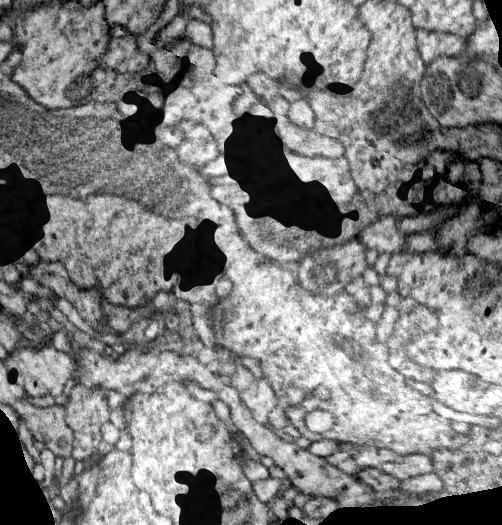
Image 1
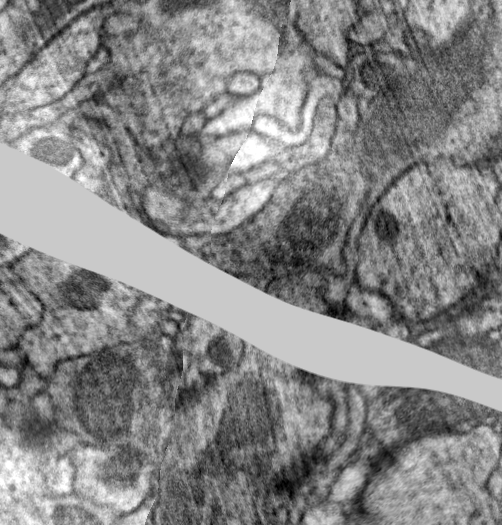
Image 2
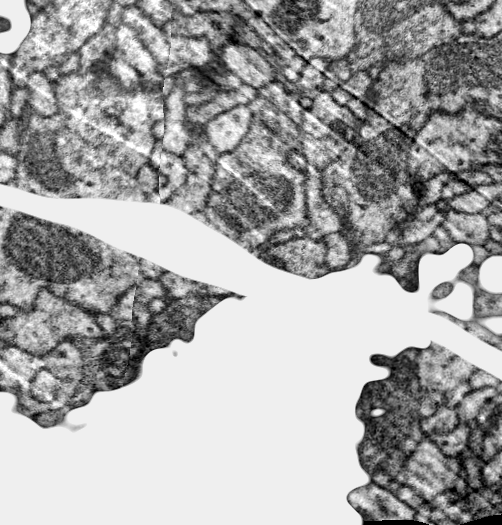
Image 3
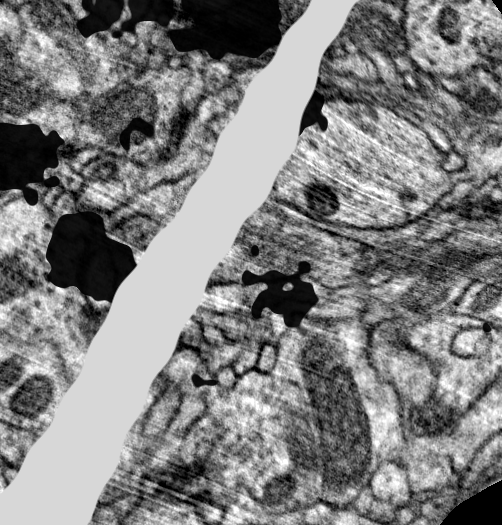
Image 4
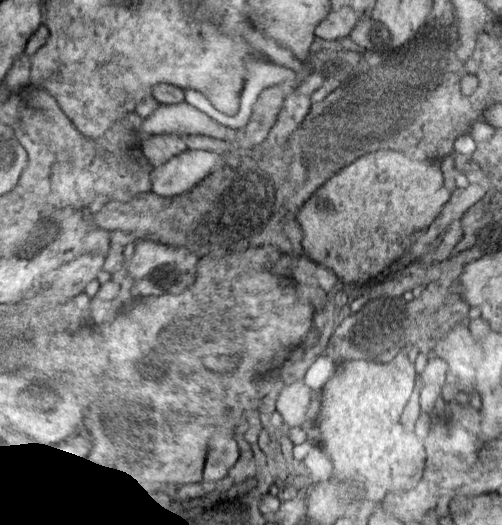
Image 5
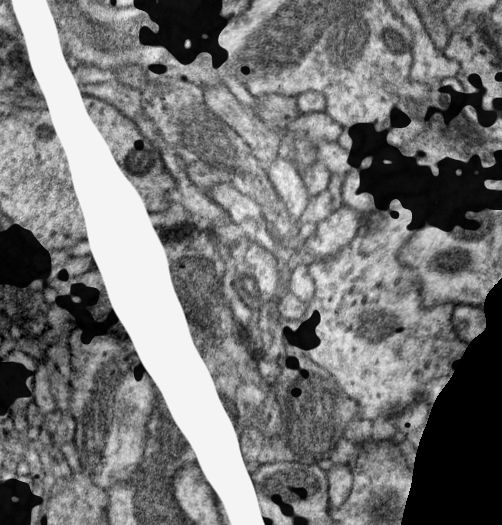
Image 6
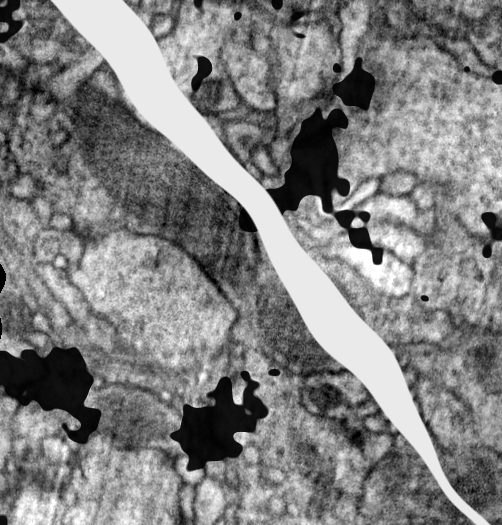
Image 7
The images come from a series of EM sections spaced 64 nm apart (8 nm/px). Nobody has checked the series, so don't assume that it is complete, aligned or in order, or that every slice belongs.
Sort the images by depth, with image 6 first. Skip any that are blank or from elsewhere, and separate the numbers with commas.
6, 4, 3, 2, 5, 7, 1

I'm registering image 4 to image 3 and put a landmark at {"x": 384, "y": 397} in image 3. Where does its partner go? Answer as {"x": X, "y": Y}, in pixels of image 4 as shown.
{"x": 297, "y": 4}

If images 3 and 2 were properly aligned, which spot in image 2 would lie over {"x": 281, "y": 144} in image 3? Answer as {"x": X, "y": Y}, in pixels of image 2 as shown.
{"x": 250, "y": 249}

